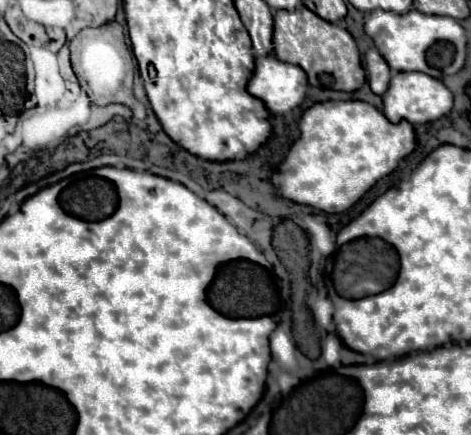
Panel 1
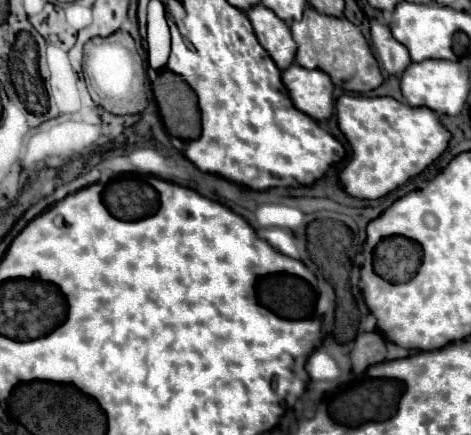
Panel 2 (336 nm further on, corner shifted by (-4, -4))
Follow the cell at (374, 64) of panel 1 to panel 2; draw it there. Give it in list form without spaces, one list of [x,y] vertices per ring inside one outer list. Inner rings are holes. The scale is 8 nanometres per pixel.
[[[377,20],[371,22],[371,42],[379,56],[381,66],[391,76],[401,76],[405,72],[405,68],[411,64],[407,48],[391,36],[391,32],[385,24],[379,24]]]

